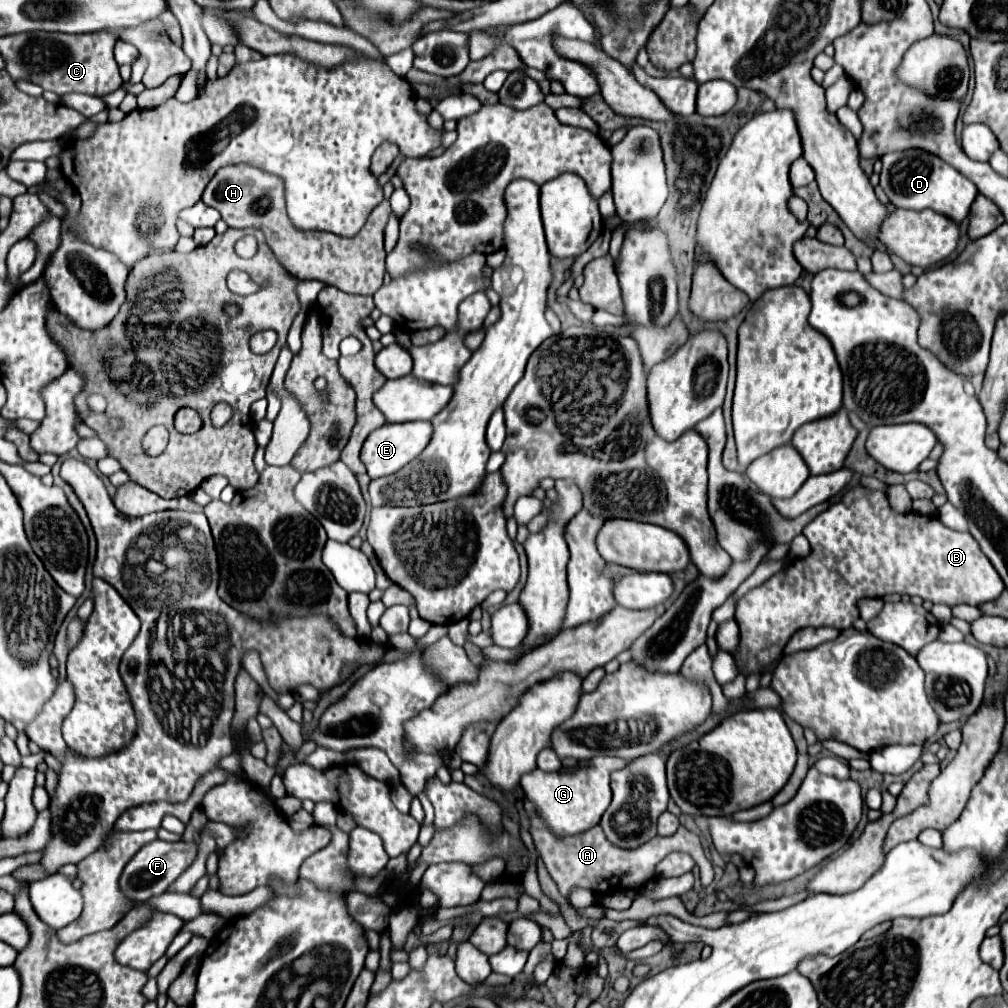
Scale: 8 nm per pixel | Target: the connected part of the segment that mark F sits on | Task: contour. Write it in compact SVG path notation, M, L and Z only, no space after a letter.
M152 841L144 845L124 867L120 875L120 891L126 895L130 901L146 901L154 895L162 895L176 879L178 875L188 869L196 857L196 843L166 843L166 841Z

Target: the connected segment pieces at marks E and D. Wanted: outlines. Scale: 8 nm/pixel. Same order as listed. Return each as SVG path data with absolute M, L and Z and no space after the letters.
M408 421L408 423L384 423L376 431L368 435L362 447L362 463L366 465L366 473L370 479L378 479L384 475L392 475L398 469L402 469L408 461L412 461L424 447L428 445L432 437L432 423L430 421Z
M906 149L888 153L882 157L882 173L880 187L888 195L890 203L900 209L932 209L956 223L960 223L976 197L976 185L960 175L954 167L944 163L932 153L924 153L920 149Z

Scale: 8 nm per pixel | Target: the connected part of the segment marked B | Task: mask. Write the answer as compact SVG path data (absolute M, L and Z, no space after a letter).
M866 487L848 489L838 503L832 503L812 523L806 525L804 535L810 541L810 555L792 561L786 569L774 573L766 583L750 589L736 605L736 623L740 627L740 643L732 651L738 673L760 675L770 663L782 657L782 649L788 639L802 627L836 627L838 631L850 629L860 617L858 601L864 597L884 597L890 593L922 597L924 601L944 605L978 605L996 599L1004 591L1004 583L988 557L980 551L976 539L970 533L958 533L948 529L940 519L920 513L896 513L884 491L868 491Z

